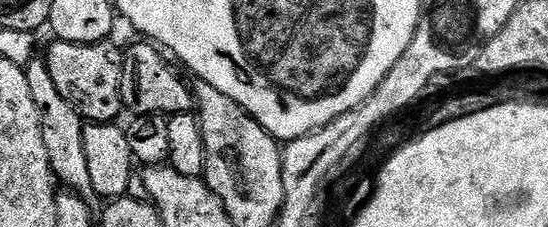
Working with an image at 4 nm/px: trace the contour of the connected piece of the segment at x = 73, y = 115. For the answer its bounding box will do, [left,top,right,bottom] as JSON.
[24,57,100,209]

